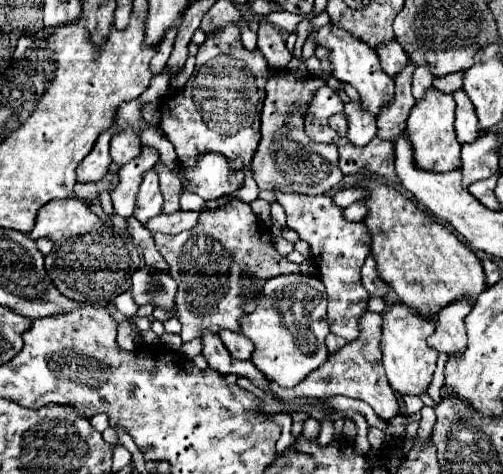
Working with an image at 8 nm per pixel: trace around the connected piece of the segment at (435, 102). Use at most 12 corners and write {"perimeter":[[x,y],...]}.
{"perimeter":[[433,88],[407,120],[413,162],[461,168],[455,100]]}

